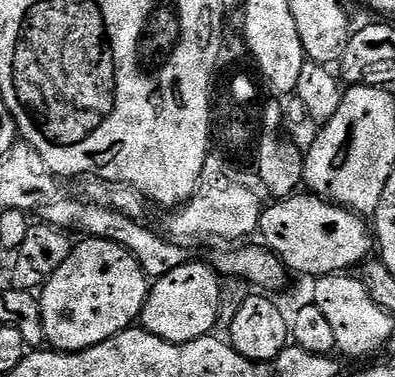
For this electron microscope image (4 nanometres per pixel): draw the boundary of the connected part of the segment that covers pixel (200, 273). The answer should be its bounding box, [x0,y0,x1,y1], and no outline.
[141,262,221,344]

